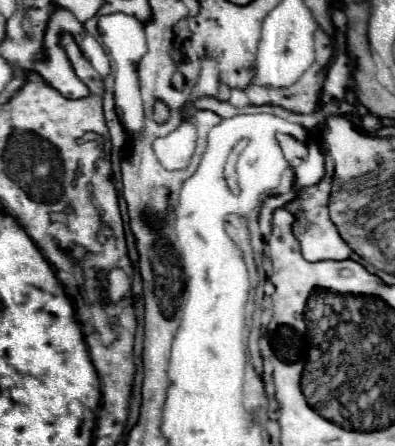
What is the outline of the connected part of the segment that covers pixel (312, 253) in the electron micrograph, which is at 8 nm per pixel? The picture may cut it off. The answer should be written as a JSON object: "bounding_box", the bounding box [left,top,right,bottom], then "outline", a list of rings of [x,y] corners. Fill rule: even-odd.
{"bounding_box":[285,162,351,262],"outline":[[[327,162],[325,166],[325,176],[319,184],[311,188],[297,188],[295,198],[285,206],[293,216],[293,234],[301,244],[301,254],[307,262],[321,262],[321,260],[349,260],[351,258],[351,248],[339,238],[339,232],[335,230],[335,224],[329,218],[329,192],[331,192],[331,164]]]}

